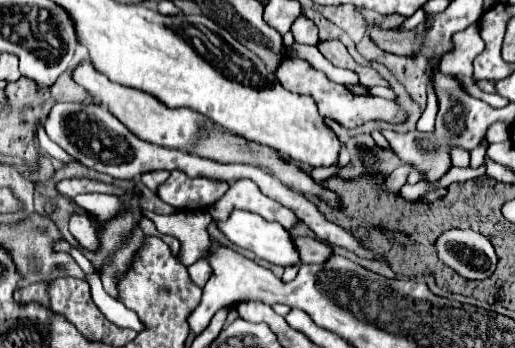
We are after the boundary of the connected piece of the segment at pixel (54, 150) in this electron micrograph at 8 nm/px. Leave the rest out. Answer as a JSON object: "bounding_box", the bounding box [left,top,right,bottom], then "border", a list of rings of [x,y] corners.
{"bounding_box":[37,126,77,164],"border":[[[39,126],[37,136],[39,136],[39,146],[41,146],[41,150],[43,150],[45,154],[49,154],[49,156],[53,156],[53,158],[57,158],[57,160],[61,160],[61,162],[65,162],[65,164],[69,164],[69,162],[77,162],[75,158],[71,158],[69,154],[65,154],[55,142],[49,140],[49,136],[45,134],[43,126]]]}

